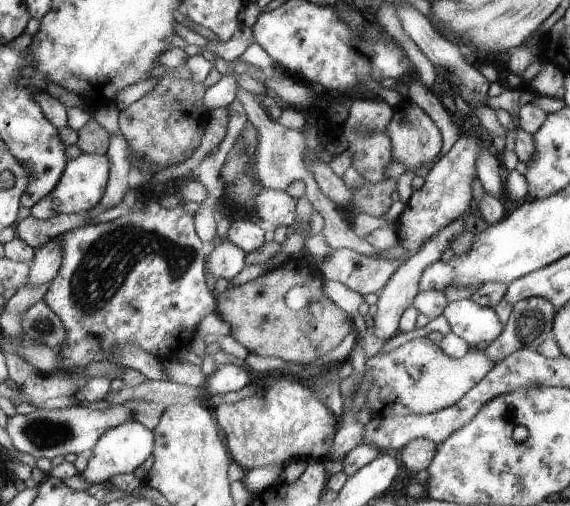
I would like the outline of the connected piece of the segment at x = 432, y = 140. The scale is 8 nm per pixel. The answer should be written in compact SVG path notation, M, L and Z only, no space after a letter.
M409 99L402 100L393 108L393 117L388 125L388 133L390 133L394 161L405 165L406 171L412 175L415 169L422 165L436 163L444 154L440 129L416 103Z

